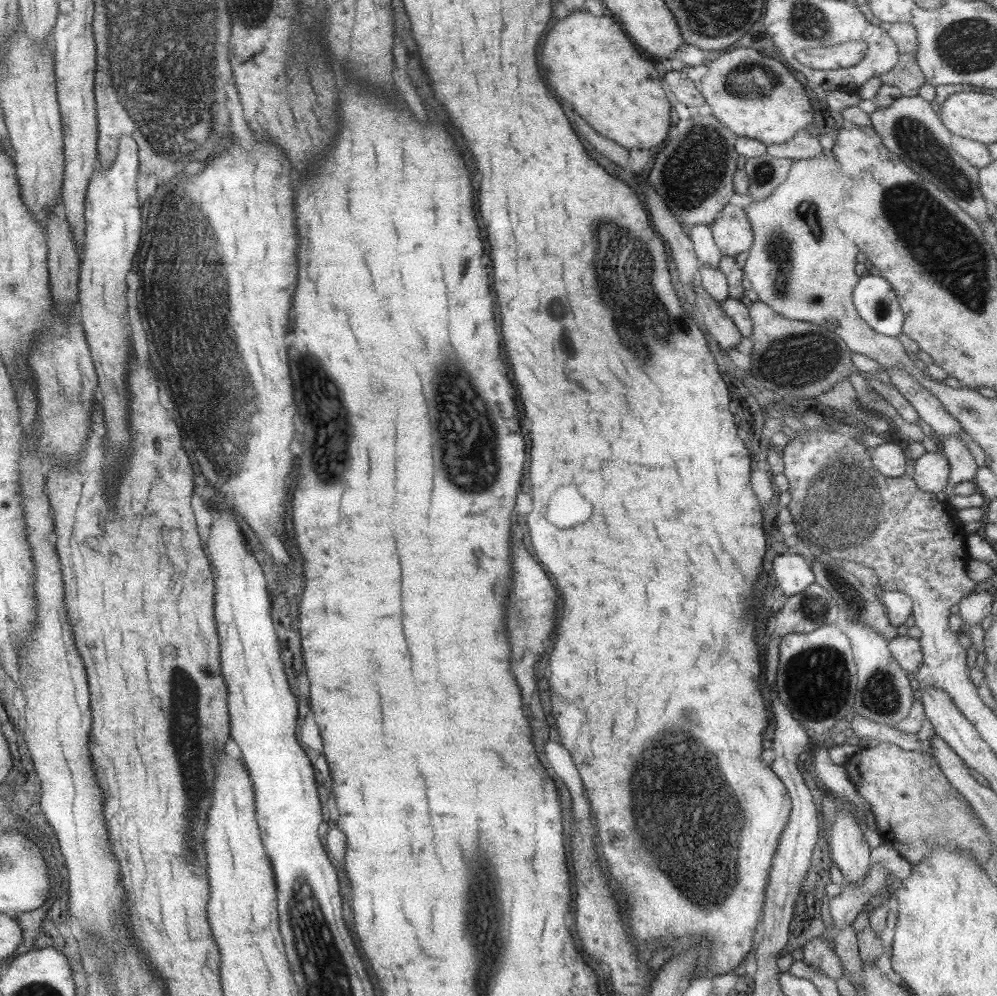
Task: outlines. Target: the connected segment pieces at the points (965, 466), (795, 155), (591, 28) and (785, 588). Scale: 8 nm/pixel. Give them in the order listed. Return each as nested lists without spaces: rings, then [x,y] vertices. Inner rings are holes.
[[[945,438],[941,442],[939,452],[949,464],[947,491],[950,491],[956,484],[974,480],[978,467],[965,446],[965,441],[957,440],[957,438]]]
[[[807,129],[798,130],[793,138],[781,144],[767,145],[766,153],[773,158],[789,158],[793,161],[813,158],[821,154],[817,137],[809,135]]]
[[[577,10],[557,20],[545,36],[539,64],[545,70],[545,80],[553,92],[571,102],[573,110],[605,138],[625,146],[625,148],[649,148],[665,140],[669,130],[669,102],[661,90],[661,80],[651,62],[643,60],[641,54],[633,48],[631,40],[619,28],[619,22],[613,22],[609,16],[591,16],[585,10]]]
[[[781,554],[773,558],[776,585],[785,596],[801,592],[814,582],[810,563],[797,554]]]

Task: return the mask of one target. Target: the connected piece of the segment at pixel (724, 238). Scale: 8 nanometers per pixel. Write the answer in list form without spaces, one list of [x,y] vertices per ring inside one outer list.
[[[727,203],[708,227],[722,255],[734,257],[748,251],[752,245],[750,222],[744,214],[744,209],[738,205]]]

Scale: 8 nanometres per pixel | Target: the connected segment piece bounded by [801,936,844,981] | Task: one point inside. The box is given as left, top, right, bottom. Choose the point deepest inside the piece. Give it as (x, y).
(818, 954)

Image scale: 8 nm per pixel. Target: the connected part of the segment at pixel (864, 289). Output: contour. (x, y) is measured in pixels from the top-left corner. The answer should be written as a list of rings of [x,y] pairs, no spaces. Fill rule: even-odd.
[[[862,274],[854,286],[852,303],[859,318],[875,332],[892,337],[902,332],[904,314],[892,286],[881,276]]]

